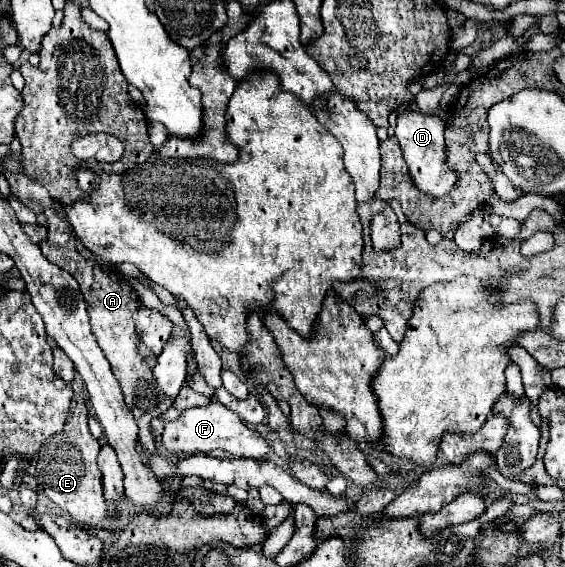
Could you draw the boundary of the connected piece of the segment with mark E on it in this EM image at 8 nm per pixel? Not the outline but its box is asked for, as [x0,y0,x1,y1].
[27,401,109,525]

